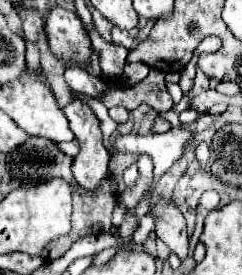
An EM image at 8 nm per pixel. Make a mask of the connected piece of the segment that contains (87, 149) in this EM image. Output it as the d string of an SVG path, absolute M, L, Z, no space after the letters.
M72 99L64 107L64 115L70 123L70 131L80 143L80 151L74 157L72 173L80 187L86 191L96 191L102 179L108 177L110 155L102 145L100 123L90 107L78 99Z

